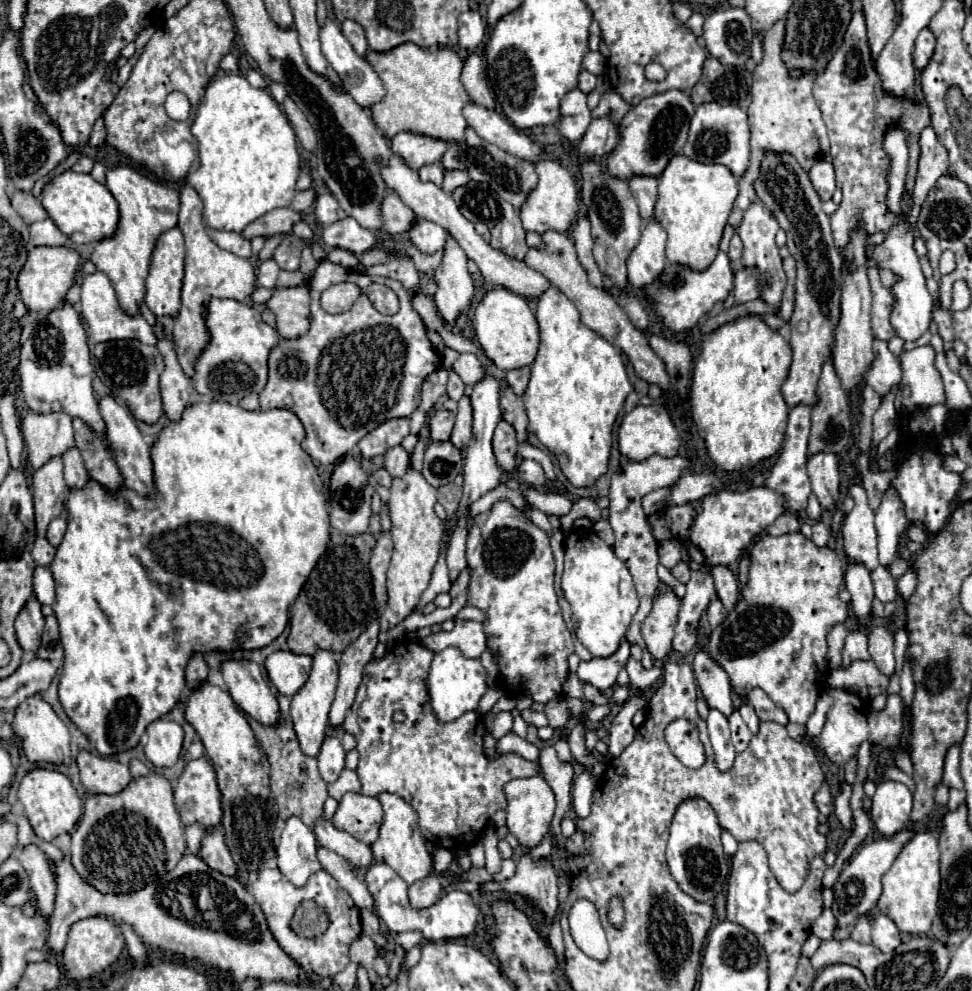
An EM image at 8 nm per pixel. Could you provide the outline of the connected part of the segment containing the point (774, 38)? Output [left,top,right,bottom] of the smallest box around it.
[728,20,830,228]

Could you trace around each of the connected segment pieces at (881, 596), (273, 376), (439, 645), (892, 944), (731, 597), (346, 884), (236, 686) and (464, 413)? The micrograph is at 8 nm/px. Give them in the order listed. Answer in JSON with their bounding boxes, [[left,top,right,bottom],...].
[[872,566,896,602],[260,258,440,464],[424,620,486,658],[872,914,900,952],[712,566,738,610],[318,848,376,912],[222,660,280,726],[450,396,472,450]]

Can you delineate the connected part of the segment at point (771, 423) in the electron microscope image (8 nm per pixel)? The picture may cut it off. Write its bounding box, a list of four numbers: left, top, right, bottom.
[690,314,792,472]

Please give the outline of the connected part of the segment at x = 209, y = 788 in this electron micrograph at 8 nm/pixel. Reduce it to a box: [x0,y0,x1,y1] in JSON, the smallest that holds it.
[174,756,220,828]

